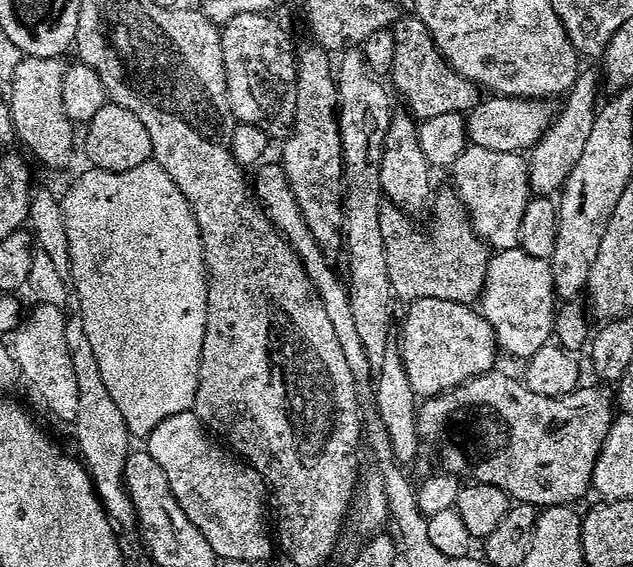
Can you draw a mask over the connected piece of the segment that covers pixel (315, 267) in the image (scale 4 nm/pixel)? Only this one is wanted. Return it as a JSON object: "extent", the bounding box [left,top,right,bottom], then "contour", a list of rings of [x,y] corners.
{"extent":[254,163,374,396],"contour":[[[268,163],[260,172],[254,175],[254,191],[268,216],[272,218],[272,224],[280,230],[284,240],[294,248],[302,261],[306,273],[312,279],[316,287],[322,305],[330,316],[334,325],[334,333],[338,336],[338,342],[342,345],[342,354],[346,356],[346,365],[350,365],[350,373],[356,382],[356,390],[361,396],[371,396],[374,391],[374,368],[370,357],[366,357],[366,349],[362,349],[362,340],[358,337],[358,328],[354,325],[354,312],[350,309],[350,297],[345,282],[336,273],[335,269],[328,264],[329,256],[326,254],[320,242],[314,237],[310,225],[306,223],[306,217],[302,215],[302,209],[294,195],[294,189],[288,184],[284,175],[283,166]]]}

